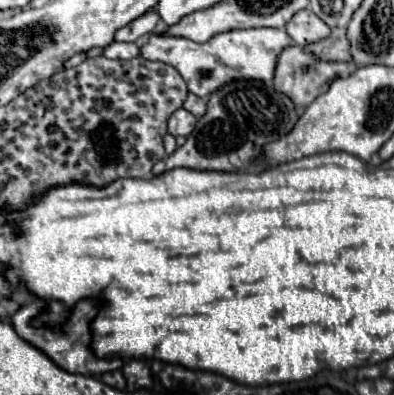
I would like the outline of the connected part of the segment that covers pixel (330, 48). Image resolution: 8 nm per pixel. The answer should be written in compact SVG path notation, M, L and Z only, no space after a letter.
M332 29L330 37L302 47L306 53L314 53L316 57L322 57L324 61L350 61L350 51L348 51L348 39L346 39L346 29Z

